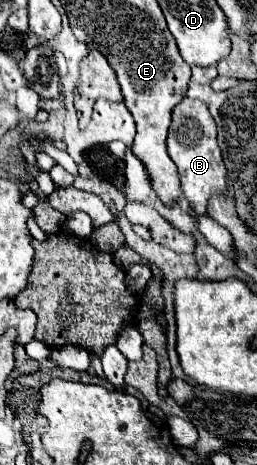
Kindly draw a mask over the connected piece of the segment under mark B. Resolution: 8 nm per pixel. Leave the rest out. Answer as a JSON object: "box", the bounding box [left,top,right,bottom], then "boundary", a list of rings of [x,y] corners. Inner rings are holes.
{"box":[167,98,227,214],"boundary":[[[183,98],[173,108],[173,122],[167,136],[167,148],[171,160],[177,164],[177,174],[181,180],[181,188],[185,200],[191,210],[197,214],[205,214],[207,200],[215,192],[225,192],[227,188],[227,170],[221,158],[221,148],[217,144],[217,128],[215,120],[207,110],[207,104],[191,98]]]}

